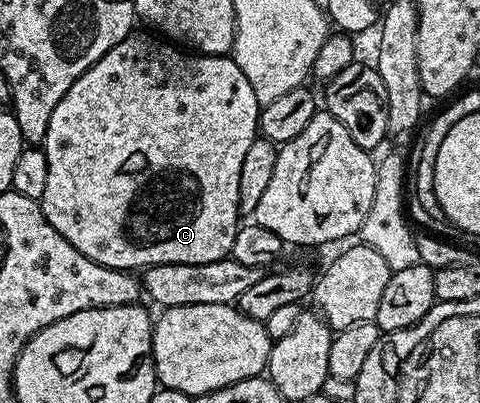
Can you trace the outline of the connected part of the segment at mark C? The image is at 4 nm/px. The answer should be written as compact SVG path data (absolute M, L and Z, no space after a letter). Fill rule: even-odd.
M128 34L91 68L87 68L87 72L83 72L83 76L79 76L71 88L67 88L67 96L63 96L63 100L55 104L55 112L51 112L51 124L47 124L47 136L43 143L47 156L47 189L39 200L43 216L47 216L51 228L55 228L55 232L59 232L67 244L79 248L83 256L107 268L126 272L137 272L155 264L211 264L232 255L239 219L242 217L239 208L239 171L243 169L247 148L251 148L251 144L259 137L261 121L262 105L257 101L247 76L243 76L239 64L235 64L232 57L186 52L149 34Z

